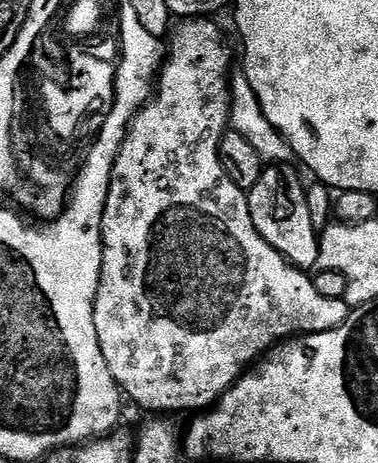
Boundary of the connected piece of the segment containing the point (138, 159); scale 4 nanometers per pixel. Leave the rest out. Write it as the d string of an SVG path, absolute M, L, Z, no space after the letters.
M191 17L174 28L169 39L169 54L161 64L157 76L157 86L148 103L136 113L127 128L127 136L119 147L119 155L111 170L111 184L107 194L107 204L103 210L103 260L101 277L95 294L93 325L97 325L97 341L113 373L120 392L127 395L147 413L171 413L167 411L191 411L199 413L219 402L219 398L250 368L260 357L266 356L272 347L300 335L316 335L329 329L337 329L351 316L352 308L346 299L330 299L317 293L314 278L306 271L300 271L253 225L249 213L247 192L242 191L225 173L219 156L219 146L223 134L229 130L231 121L231 55L227 52L227 39L223 31L211 17Z

